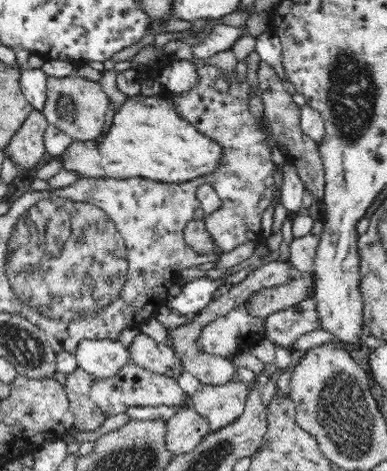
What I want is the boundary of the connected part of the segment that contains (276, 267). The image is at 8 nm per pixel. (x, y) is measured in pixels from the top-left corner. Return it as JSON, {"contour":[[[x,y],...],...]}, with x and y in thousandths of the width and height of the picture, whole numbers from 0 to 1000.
{"contour":[[[698,556],[698,561],[687,561],[687,565],[667,569],[667,573],[656,573],[630,599],[599,607],[599,611],[594,611],[589,620],[579,620],[563,637],[548,637],[522,662],[512,662],[512,667],[501,671],[501,684],[475,688],[475,692],[450,696],[450,701],[434,701],[434,709],[444,709],[444,718],[450,718],[450,752],[470,764],[475,786],[491,790],[491,794],[501,794],[522,815],[553,815],[553,820],[584,815],[584,811],[594,811],[605,798],[615,798],[615,781],[610,781],[610,773],[605,773],[594,760],[579,760],[579,764],[574,764],[574,760],[553,760],[548,752],[517,743],[517,726],[512,726],[512,722],[517,722],[522,696],[527,696],[532,688],[543,688],[548,679],[558,679],[563,671],[584,671],[584,667],[589,667],[594,658],[605,658],[610,650],[630,645],[630,641],[641,637],[641,628],[651,628],[656,620],[667,620],[667,616],[677,616],[677,611],[703,611],[703,607],[734,607],[734,603],[744,603],[744,599],[749,599],[749,569],[755,569],[749,556]]]}

